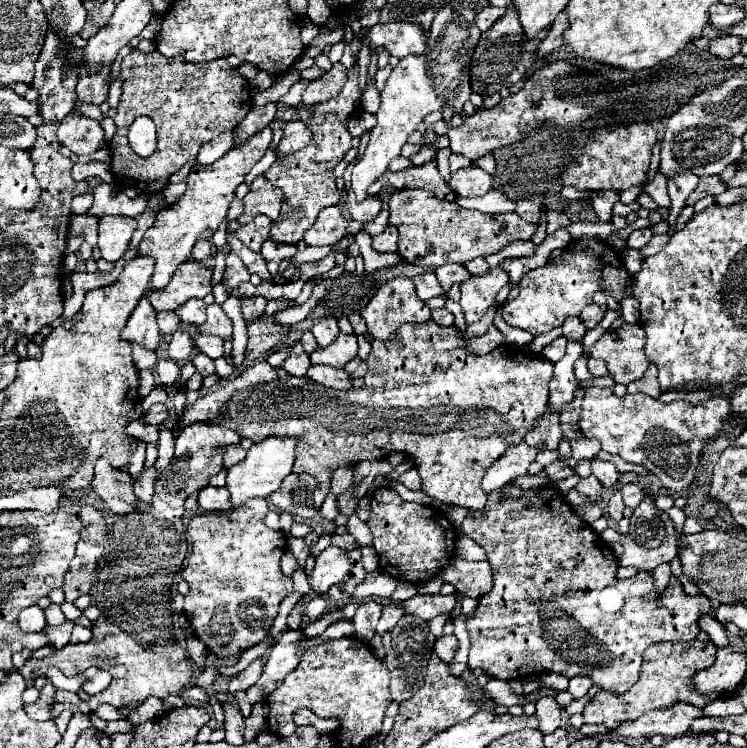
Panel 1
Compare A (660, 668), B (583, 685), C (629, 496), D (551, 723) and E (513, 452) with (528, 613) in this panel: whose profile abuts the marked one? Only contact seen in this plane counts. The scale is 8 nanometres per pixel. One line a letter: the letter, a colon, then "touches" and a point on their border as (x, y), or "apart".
A: touches (641, 663)
B: touches (585, 676)
C: apart
D: apart
E: touches (501, 487)

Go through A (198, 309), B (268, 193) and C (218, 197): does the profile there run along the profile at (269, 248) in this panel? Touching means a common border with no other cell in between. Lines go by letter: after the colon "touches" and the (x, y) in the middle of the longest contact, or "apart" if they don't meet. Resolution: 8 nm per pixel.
A: apart
B: apart
C: apart

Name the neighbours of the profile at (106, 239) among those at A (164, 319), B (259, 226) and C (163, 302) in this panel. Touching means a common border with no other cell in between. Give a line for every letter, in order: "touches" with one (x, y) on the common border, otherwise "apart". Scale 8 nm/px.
A: apart
B: apart
C: apart

